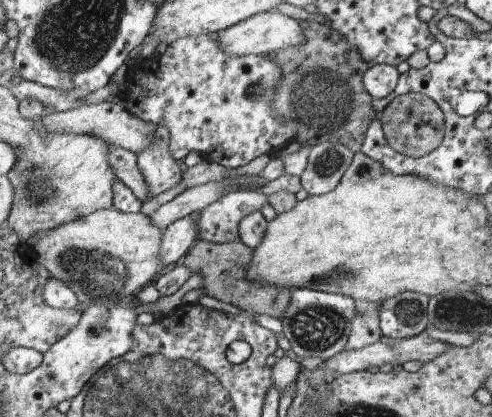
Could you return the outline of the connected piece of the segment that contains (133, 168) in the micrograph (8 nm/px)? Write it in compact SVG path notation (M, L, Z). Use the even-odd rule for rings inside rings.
M111 144L111 167L114 167L115 175L124 181L143 202L152 199L151 191L147 187L145 175L139 169L139 162L136 153L121 145Z

